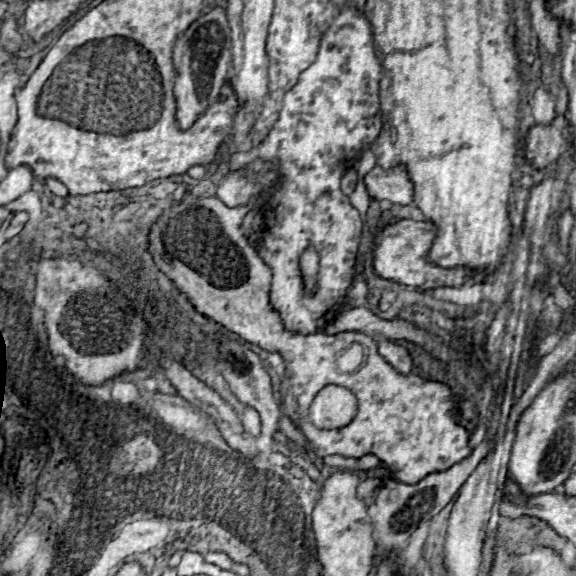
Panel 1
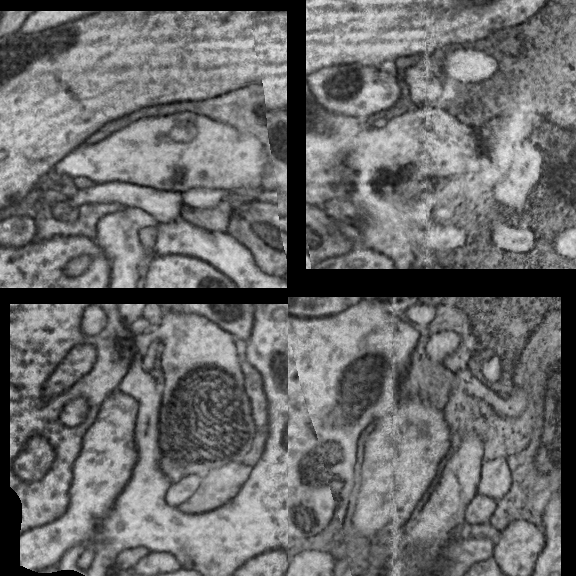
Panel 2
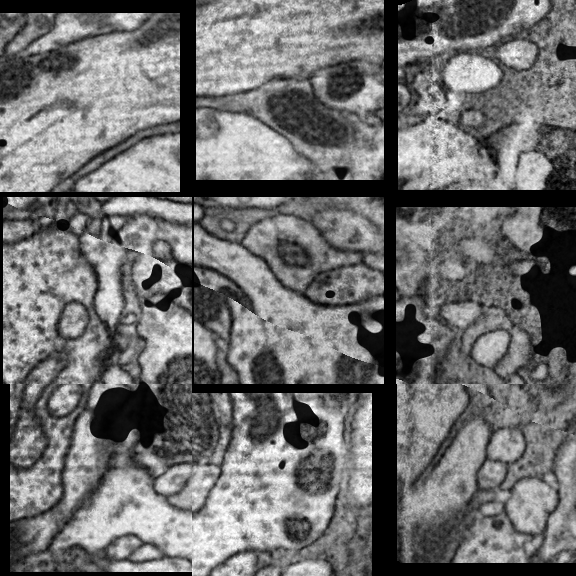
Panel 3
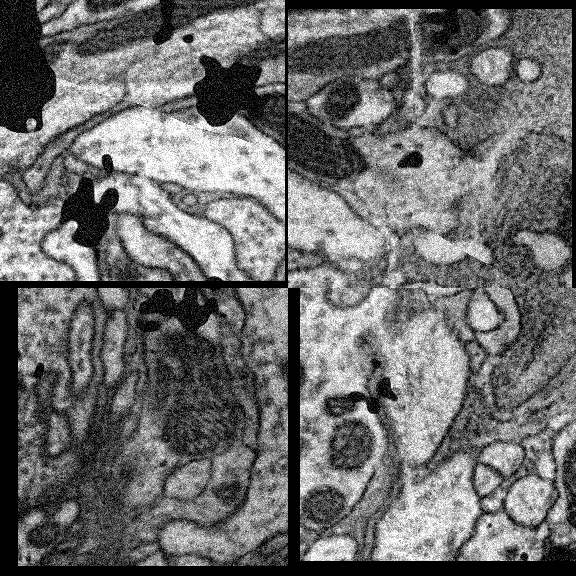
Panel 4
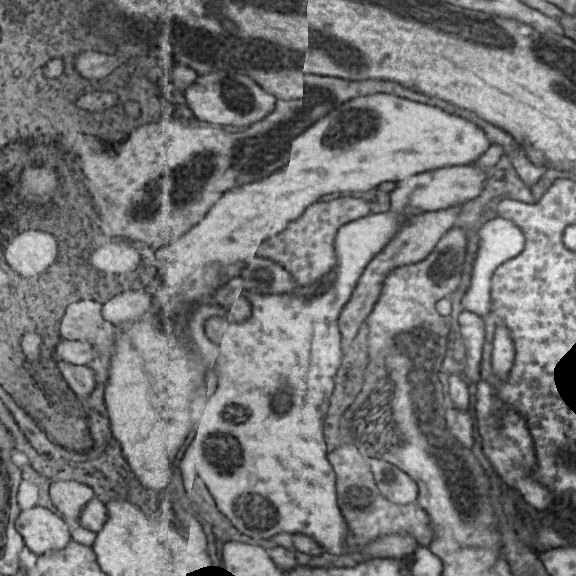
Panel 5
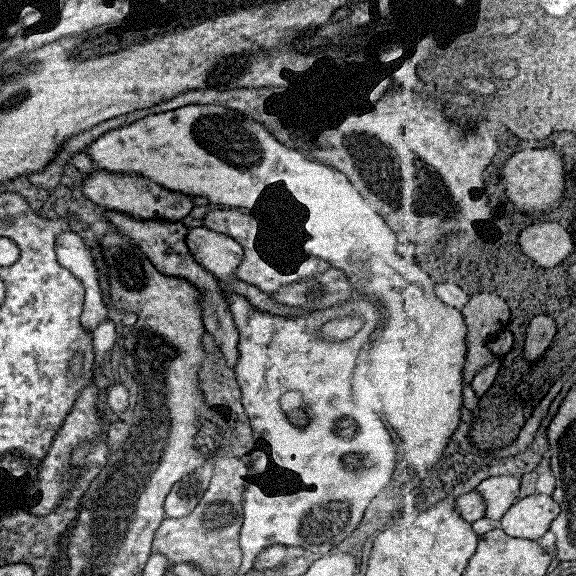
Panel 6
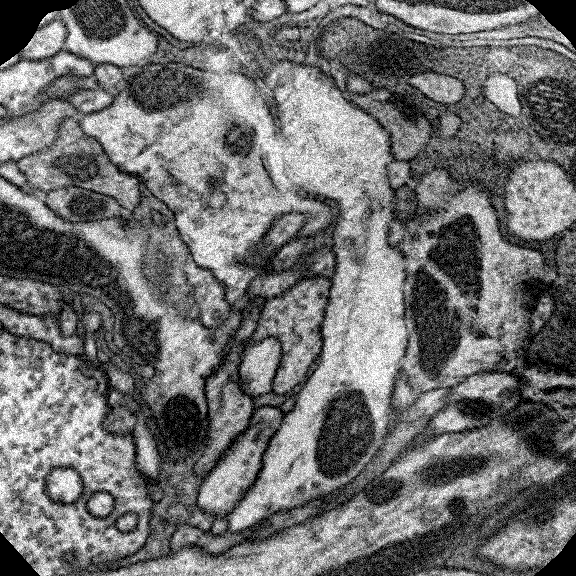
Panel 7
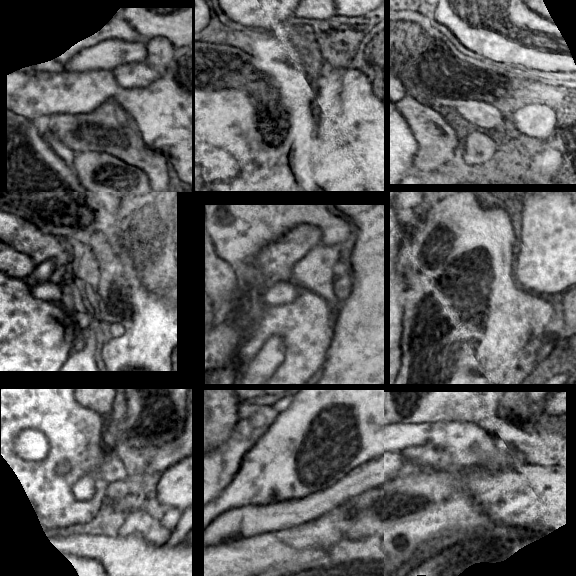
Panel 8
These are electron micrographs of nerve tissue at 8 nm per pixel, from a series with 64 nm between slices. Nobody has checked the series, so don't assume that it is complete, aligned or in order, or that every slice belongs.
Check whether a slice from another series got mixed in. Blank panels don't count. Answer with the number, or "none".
1

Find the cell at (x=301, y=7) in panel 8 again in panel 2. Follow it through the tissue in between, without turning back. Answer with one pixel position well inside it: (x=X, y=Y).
(x=478, y=512)

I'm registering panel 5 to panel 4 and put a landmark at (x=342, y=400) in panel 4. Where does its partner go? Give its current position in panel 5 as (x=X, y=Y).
(x=234, y=408)

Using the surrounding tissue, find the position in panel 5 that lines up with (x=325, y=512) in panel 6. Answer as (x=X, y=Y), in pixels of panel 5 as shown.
(x=252, y=500)

